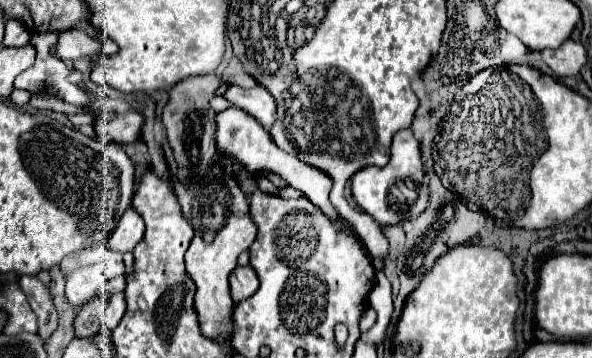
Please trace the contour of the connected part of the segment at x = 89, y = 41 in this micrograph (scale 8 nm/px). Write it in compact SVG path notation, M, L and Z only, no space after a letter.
M75 28L59 32L57 44L55 44L55 54L61 60L69 60L69 62L75 62L83 56L89 56L91 60L97 60L101 54L115 54L115 52L117 52L115 42L101 44L95 38L87 36L81 30L75 30Z

